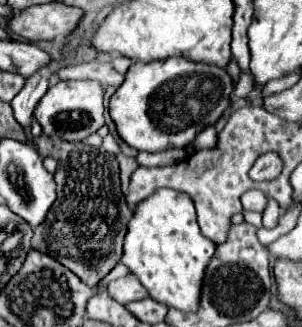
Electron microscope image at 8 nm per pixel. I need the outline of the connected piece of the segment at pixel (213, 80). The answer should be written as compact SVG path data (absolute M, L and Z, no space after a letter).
M166 58L156 62L136 62L128 68L124 84L110 98L110 116L116 122L120 138L136 150L160 152L168 148L186 148L206 126L212 126L230 106L234 82L226 68L214 64L192 62L186 58Z

